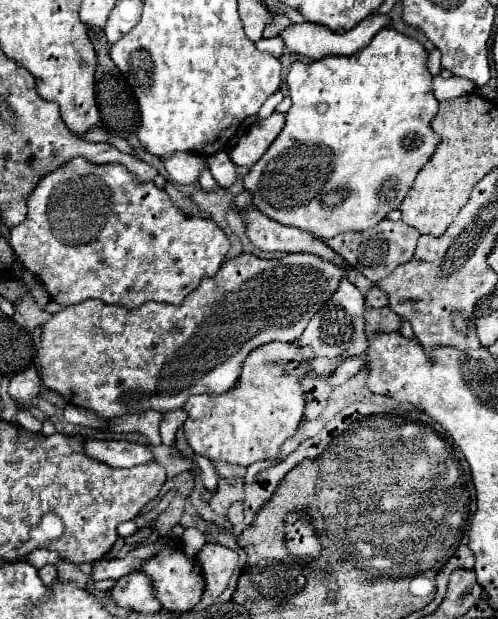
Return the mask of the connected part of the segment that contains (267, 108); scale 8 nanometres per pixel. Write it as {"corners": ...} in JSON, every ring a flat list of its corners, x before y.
{"corners":[[278,90,276,94,272,94,266,102,264,102,264,106,260,108,260,112,258,112,258,118,268,118,272,112,274,112,274,108,276,108,276,104,282,100,284,96,282,96,282,92]]}

